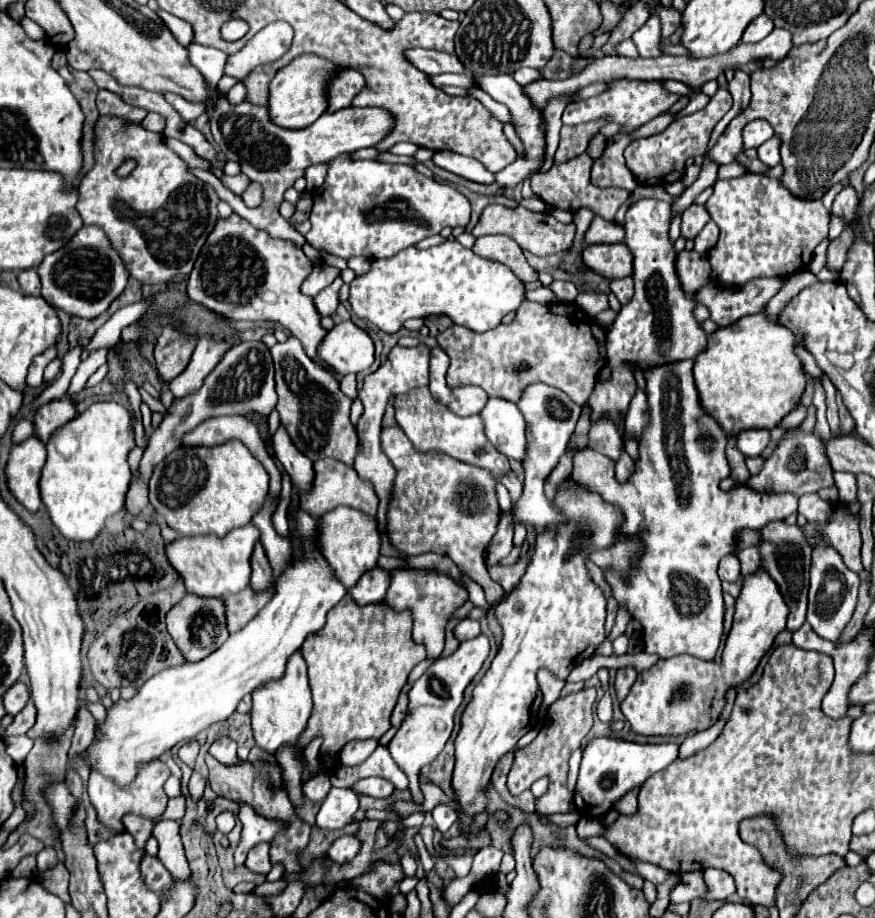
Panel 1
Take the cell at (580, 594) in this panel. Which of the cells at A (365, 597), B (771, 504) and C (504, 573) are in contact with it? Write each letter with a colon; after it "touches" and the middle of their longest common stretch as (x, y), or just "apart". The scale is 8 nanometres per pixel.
A: apart
B: touches (605, 502)
C: touches (526, 568)

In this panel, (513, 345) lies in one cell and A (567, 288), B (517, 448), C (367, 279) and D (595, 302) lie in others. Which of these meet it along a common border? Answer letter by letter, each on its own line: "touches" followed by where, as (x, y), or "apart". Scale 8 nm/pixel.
A: touches (567, 301)
B: touches (504, 399)
C: touches (476, 331)
D: touches (583, 310)

